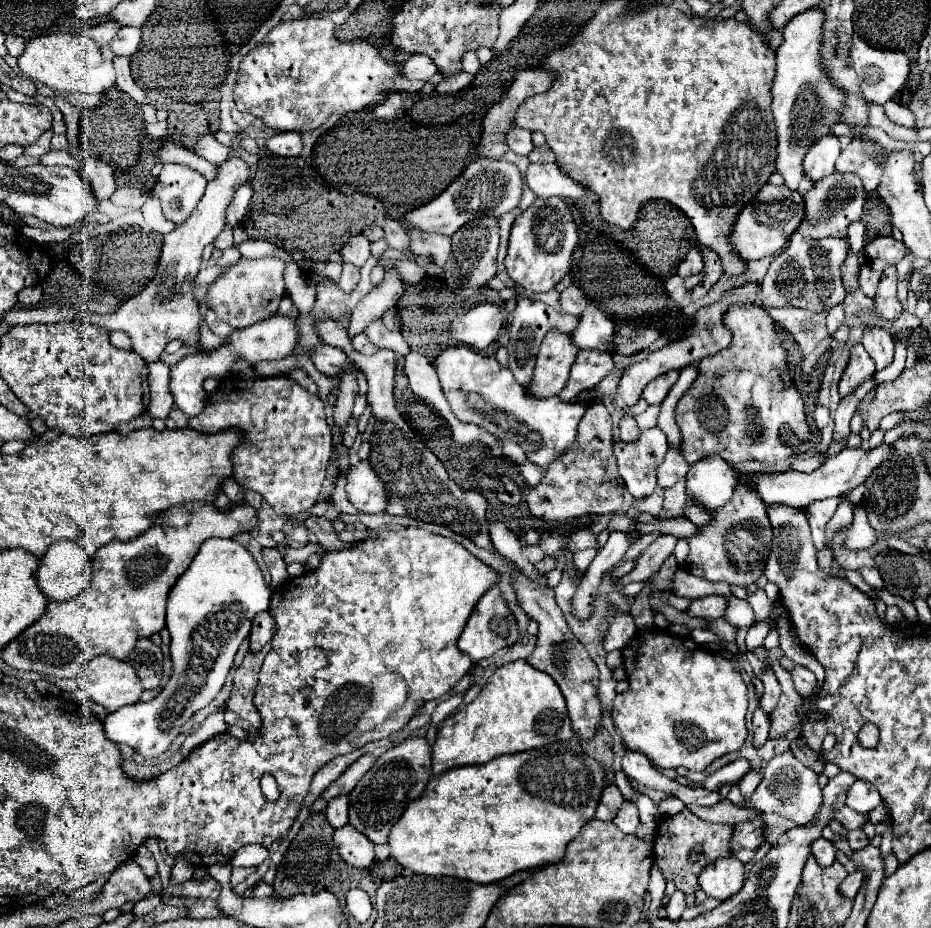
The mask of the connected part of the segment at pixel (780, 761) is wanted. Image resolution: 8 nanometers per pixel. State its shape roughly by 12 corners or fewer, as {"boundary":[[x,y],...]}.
{"boundary":[[791,750],[767,762],[743,808],[817,820],[817,774]]}

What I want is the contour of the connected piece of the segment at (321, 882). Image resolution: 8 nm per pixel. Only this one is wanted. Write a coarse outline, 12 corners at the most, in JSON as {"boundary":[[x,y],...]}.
{"boundary":[[313,812],[285,852],[277,896],[351,888],[375,898],[369,870],[349,868],[325,812]]}

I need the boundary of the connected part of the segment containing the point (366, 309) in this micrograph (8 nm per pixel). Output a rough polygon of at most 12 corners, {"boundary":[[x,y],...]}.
{"boundary":[[395,272],[355,308],[349,338],[397,306],[403,282]]}

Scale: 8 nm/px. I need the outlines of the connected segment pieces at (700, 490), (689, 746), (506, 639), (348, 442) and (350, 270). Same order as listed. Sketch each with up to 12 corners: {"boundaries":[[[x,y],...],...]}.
{"boundaries":[[[719,456],[687,472],[687,496],[705,510],[731,500],[737,476]],[[637,630],[613,722],[659,768],[745,742],[739,662]],[[497,586],[475,604],[457,644],[479,662],[519,638]],[[351,416],[345,426],[343,444],[353,446],[357,438],[357,420]],[[343,264],[339,282],[351,292],[359,282],[359,268]]]}

